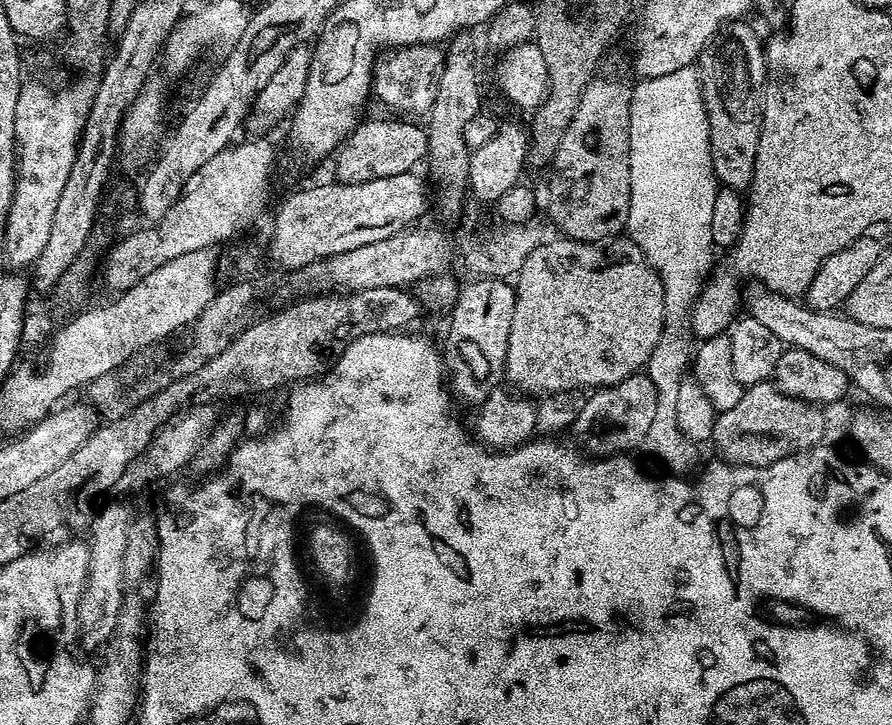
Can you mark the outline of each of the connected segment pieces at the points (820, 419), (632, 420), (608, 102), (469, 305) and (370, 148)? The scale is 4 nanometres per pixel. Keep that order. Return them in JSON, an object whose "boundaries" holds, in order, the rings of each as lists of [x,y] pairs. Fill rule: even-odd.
{"boundaries":[[[[775,383],[749,384],[745,387],[742,398],[731,410],[719,413],[714,422],[711,443],[716,444],[716,452],[721,461],[729,464],[745,464],[755,468],[765,468],[782,458],[790,458],[799,452],[817,447],[824,436],[824,416],[819,407],[798,398],[784,396],[776,389]]],[[[646,374],[631,376],[611,384],[609,388],[595,389],[585,399],[582,410],[578,410],[578,418],[574,418],[570,429],[571,435],[588,436],[583,447],[596,458],[635,453],[635,448],[639,449],[643,445],[646,433],[650,430],[655,401],[654,382],[650,382]]],[[[597,75],[582,90],[582,98],[578,102],[578,110],[574,110],[574,118],[566,126],[562,134],[562,142],[558,142],[558,150],[554,150],[552,163],[548,176],[548,216],[552,224],[557,228],[561,237],[569,240],[580,240],[584,244],[600,244],[619,237],[628,227],[628,215],[630,214],[630,106],[632,105],[632,88],[624,80],[616,76]]],[[[476,278],[473,279],[473,284],[468,284],[459,289],[456,293],[456,301],[452,307],[448,320],[448,337],[444,340],[444,348],[442,344],[442,363],[444,365],[444,371],[446,373],[446,384],[450,389],[451,395],[455,397],[457,401],[460,400],[464,404],[472,404],[472,406],[478,406],[481,402],[492,393],[492,389],[497,387],[501,383],[504,376],[504,363],[506,362],[506,346],[508,345],[508,334],[510,332],[510,318],[514,312],[514,298],[516,297],[515,287],[507,279],[504,278]]],[[[394,118],[398,120],[364,120],[361,119],[357,123],[356,127],[352,129],[351,134],[340,143],[340,147],[336,149],[334,153],[334,159],[336,159],[336,176],[335,179],[341,184],[361,184],[362,182],[370,182],[374,178],[390,178],[394,174],[402,174],[403,172],[411,172],[417,166],[416,163],[423,161],[428,154],[428,134],[423,127],[419,128],[416,122],[413,122],[408,118]]]]}

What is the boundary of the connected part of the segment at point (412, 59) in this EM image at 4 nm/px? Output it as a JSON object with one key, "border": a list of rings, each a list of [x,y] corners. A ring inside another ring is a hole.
{"border":[[[412,44],[409,48],[398,48],[381,55],[372,70],[372,91],[375,99],[380,99],[382,103],[398,111],[395,113],[405,114],[410,118],[416,118],[416,115],[420,116],[423,112],[424,115],[431,113],[444,69],[444,52],[438,49],[436,44]]]}

